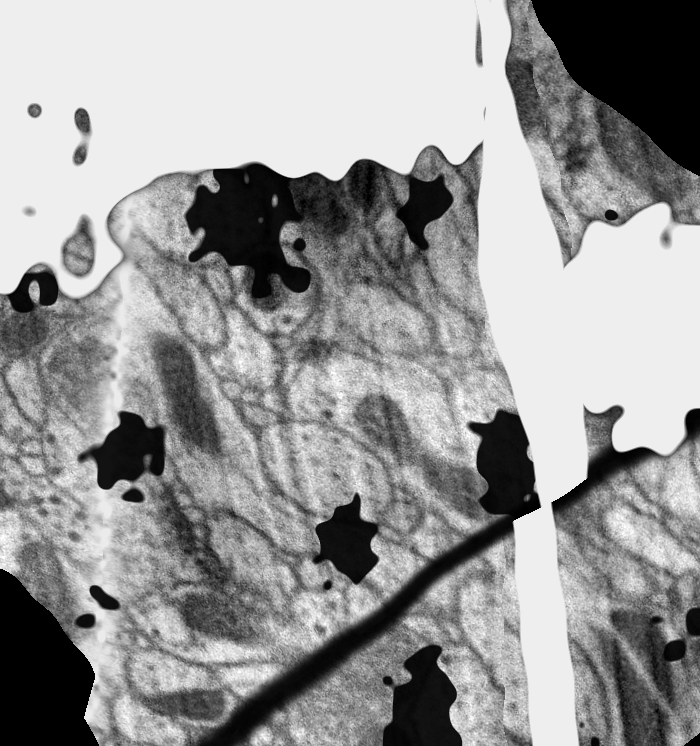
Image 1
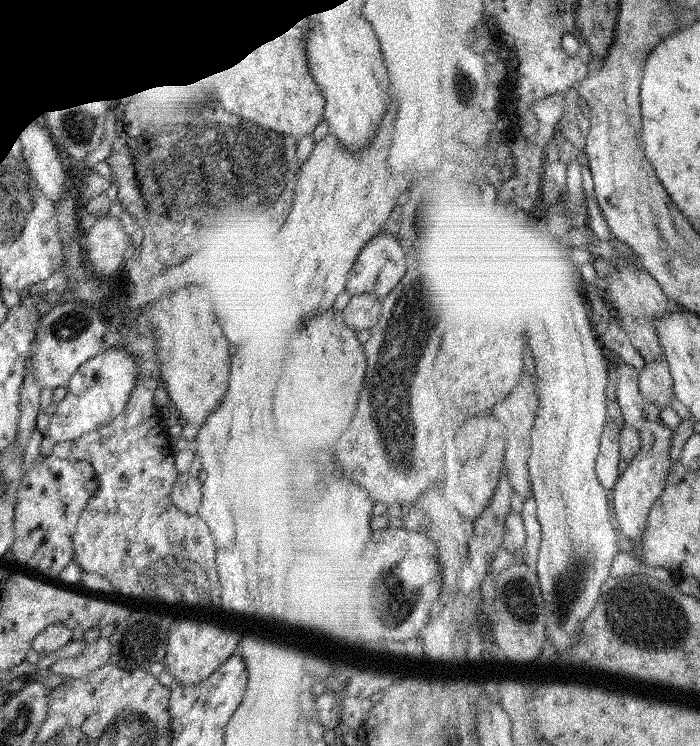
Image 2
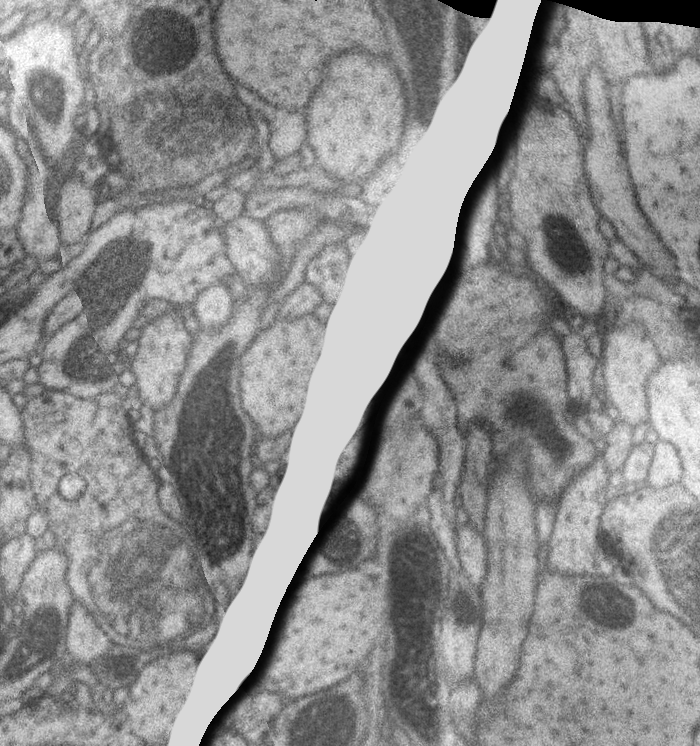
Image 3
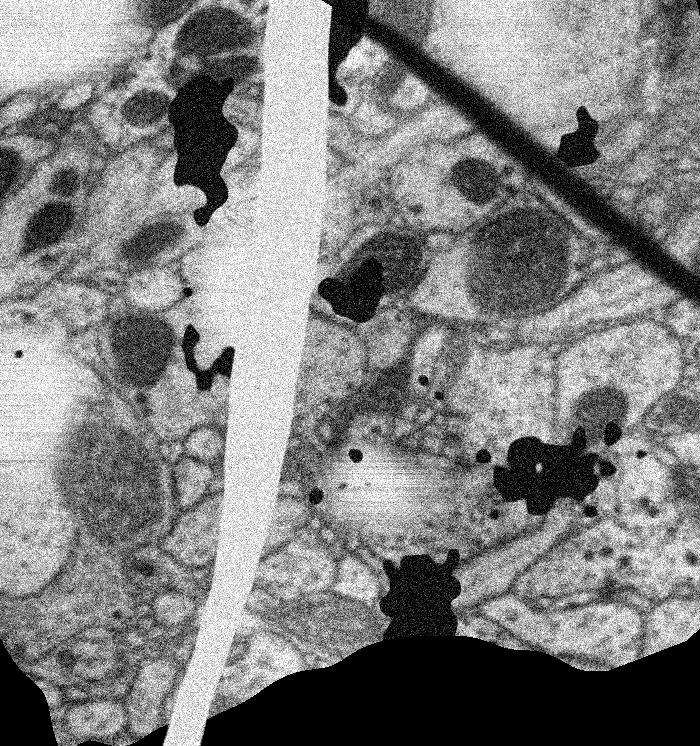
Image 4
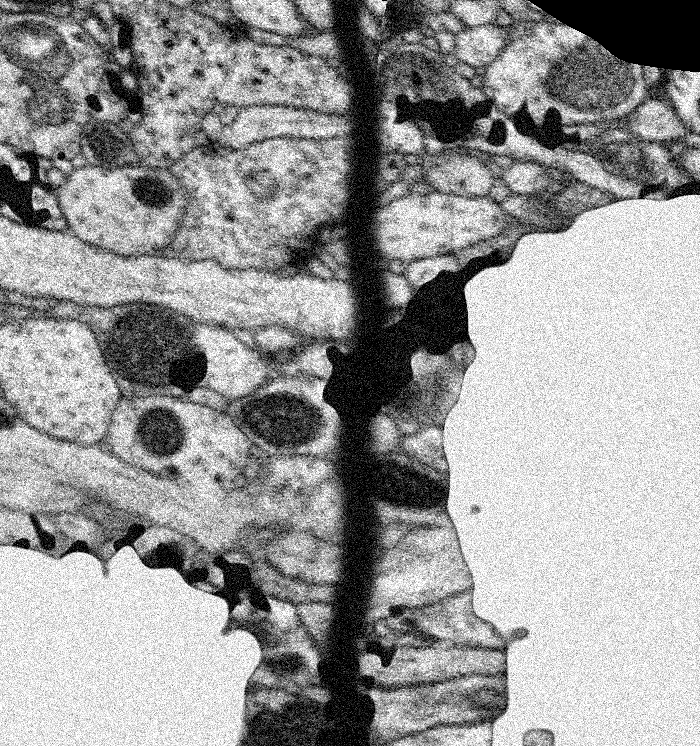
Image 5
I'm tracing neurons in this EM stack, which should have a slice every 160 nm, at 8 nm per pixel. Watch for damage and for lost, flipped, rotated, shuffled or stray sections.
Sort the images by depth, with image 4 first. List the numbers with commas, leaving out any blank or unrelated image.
4, 5, 2, 1, 3

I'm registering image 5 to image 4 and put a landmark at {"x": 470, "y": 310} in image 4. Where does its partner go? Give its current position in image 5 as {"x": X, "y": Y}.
{"x": 233, "y": 336}

